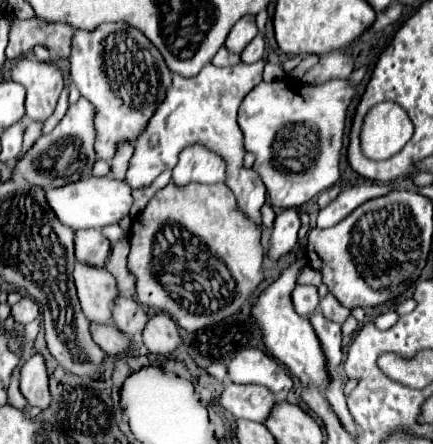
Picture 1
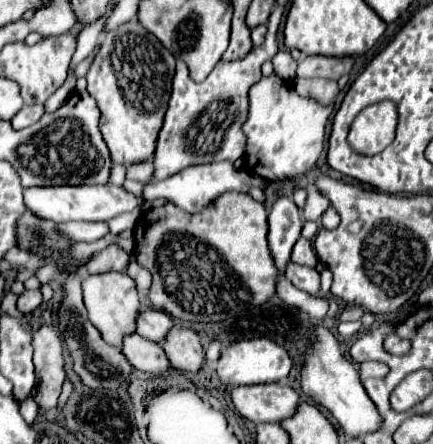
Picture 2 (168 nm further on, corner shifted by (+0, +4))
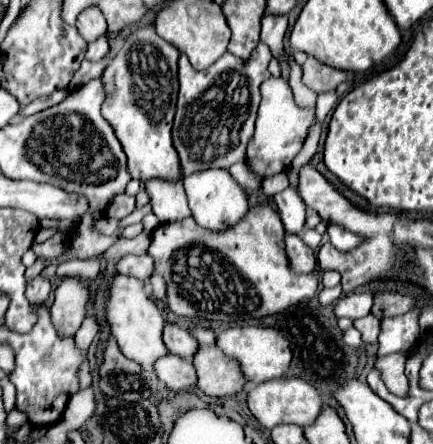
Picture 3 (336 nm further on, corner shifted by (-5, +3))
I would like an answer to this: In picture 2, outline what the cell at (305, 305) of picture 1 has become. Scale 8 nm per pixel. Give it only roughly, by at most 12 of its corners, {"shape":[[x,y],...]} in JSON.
{"shape":[[289,262],[285,274],[295,288],[319,294],[319,272]]}

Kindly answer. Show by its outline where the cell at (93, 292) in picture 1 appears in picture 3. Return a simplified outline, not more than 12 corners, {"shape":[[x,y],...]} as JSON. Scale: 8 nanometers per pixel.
{"shape":[[116,275],[106,321],[146,369],[168,355],[144,281]]}

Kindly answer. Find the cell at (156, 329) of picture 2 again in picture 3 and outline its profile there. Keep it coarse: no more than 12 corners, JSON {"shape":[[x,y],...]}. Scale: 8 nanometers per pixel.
{"shape":[[166,323],[164,343],[172,355],[192,359],[198,341],[176,323]]}

